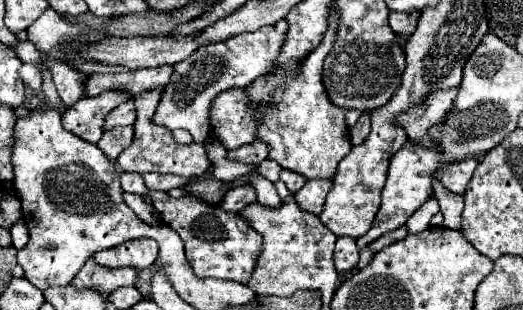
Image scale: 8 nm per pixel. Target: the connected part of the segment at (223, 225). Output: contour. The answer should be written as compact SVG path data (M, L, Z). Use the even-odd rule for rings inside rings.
M122 172L120 175L122 189L128 193L148 195L152 198L152 206L160 212L164 224L180 234L186 246L186 258L194 268L194 274L200 278L222 278L236 280L240 284L248 284L252 272L256 268L264 238L248 224L248 220L238 212L226 212L218 206L196 200L196 196L188 194L182 198L172 198L168 192L149 190L144 185L141 174Z

